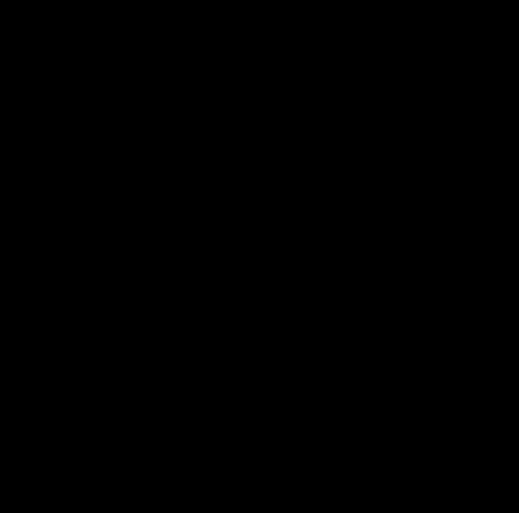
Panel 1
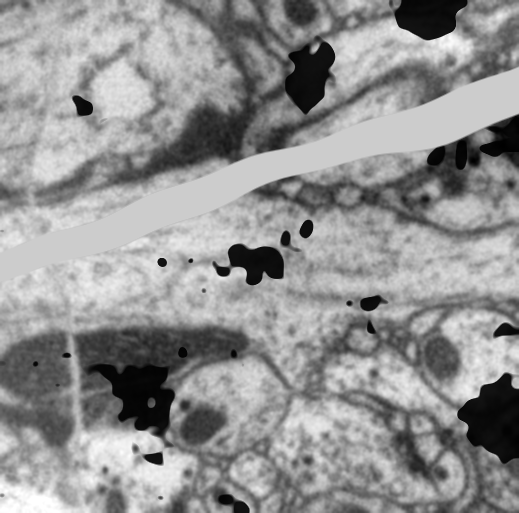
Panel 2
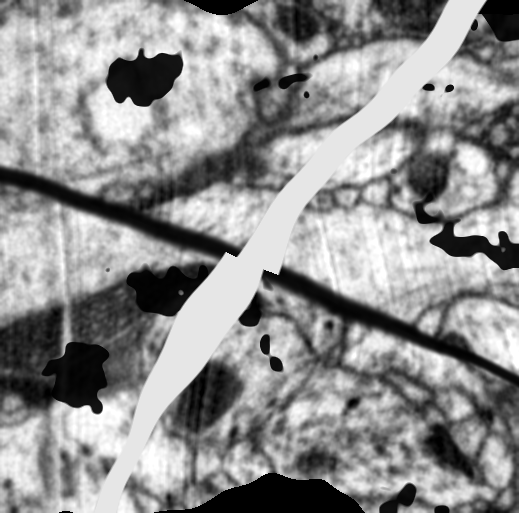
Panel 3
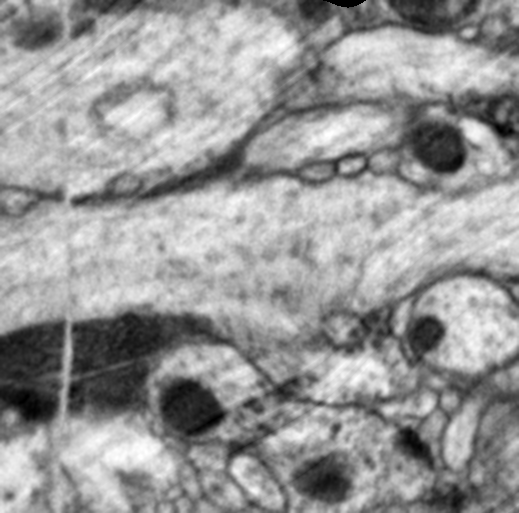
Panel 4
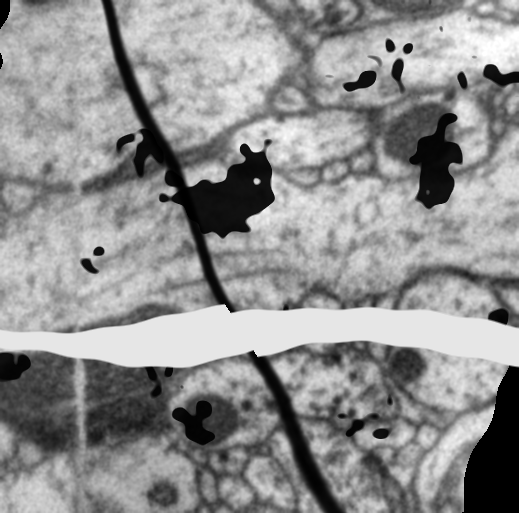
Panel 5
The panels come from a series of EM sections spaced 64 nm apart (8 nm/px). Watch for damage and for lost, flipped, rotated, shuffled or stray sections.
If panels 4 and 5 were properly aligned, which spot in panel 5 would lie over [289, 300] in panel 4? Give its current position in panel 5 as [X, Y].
[277, 277]

